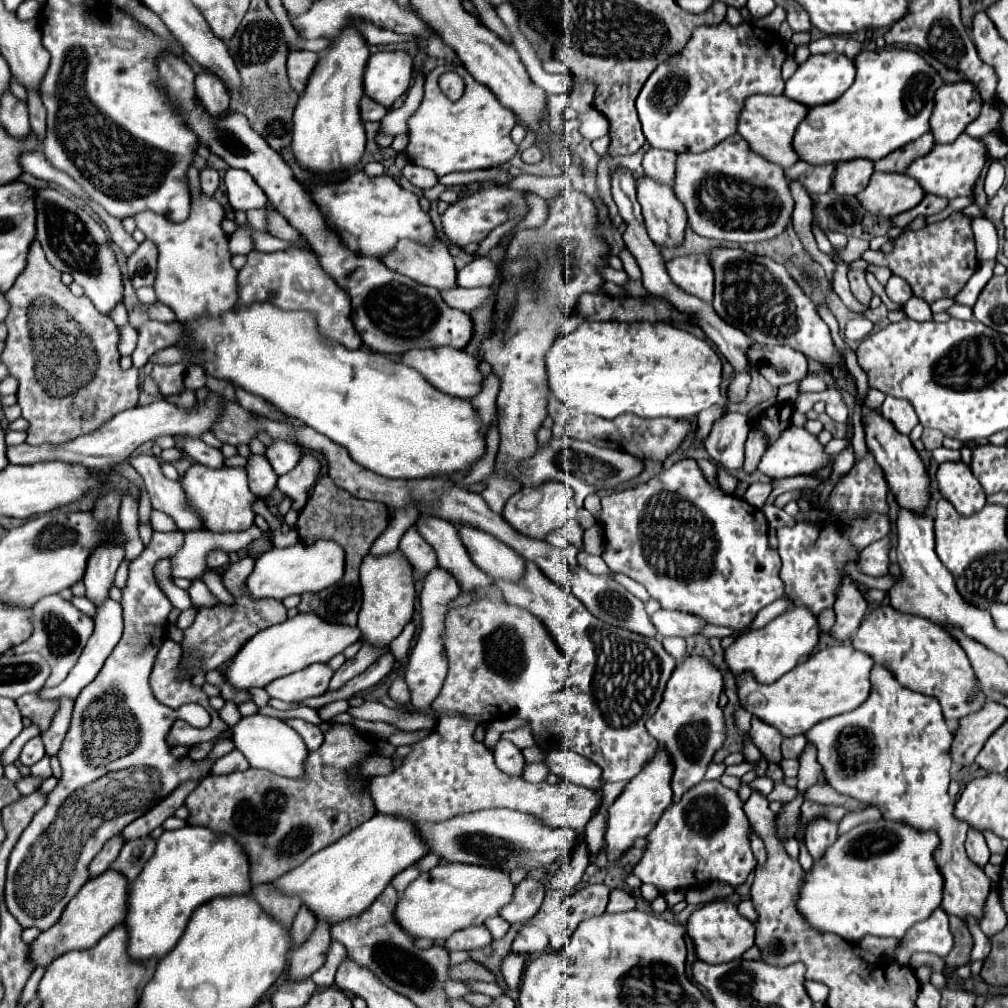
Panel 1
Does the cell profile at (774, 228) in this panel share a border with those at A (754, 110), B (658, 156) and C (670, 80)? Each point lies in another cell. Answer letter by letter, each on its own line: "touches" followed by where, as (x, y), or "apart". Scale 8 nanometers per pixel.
A: touches (757, 152)
B: touches (675, 171)
C: touches (710, 148)

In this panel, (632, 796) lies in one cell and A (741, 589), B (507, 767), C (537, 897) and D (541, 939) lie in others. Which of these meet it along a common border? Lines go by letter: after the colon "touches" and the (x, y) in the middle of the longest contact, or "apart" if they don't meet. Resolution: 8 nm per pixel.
A: apart
B: apart
C: apart
D: apart

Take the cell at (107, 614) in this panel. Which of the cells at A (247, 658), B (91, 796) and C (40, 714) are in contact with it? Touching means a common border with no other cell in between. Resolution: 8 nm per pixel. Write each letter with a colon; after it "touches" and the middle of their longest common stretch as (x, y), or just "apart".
A: apart
B: touches (109, 653)
C: touches (47, 697)

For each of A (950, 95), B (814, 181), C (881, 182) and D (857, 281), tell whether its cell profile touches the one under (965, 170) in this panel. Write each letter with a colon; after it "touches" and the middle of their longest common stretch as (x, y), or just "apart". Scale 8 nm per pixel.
A: touches (949, 142)
B: apart
C: touches (917, 182)
D: apart

